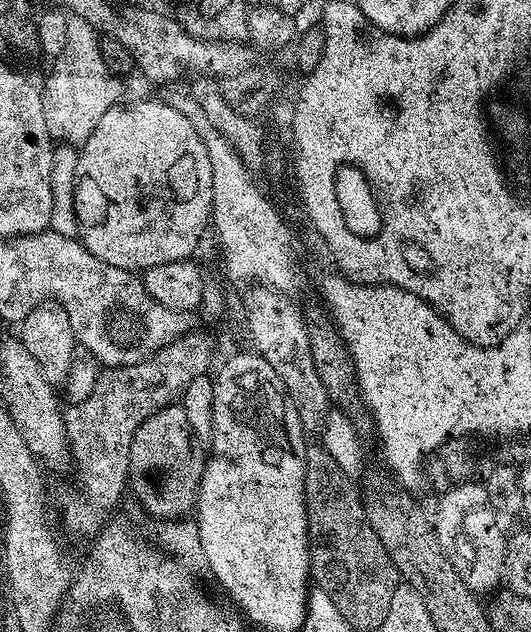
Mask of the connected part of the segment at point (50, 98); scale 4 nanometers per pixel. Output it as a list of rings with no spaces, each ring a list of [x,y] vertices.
[[[81,18],[77,28],[68,30],[62,53],[52,59],[51,72],[42,85],[44,118],[48,134],[56,143],[80,146],[85,144],[103,114],[122,101],[123,84],[111,74],[99,48],[96,28]]]

